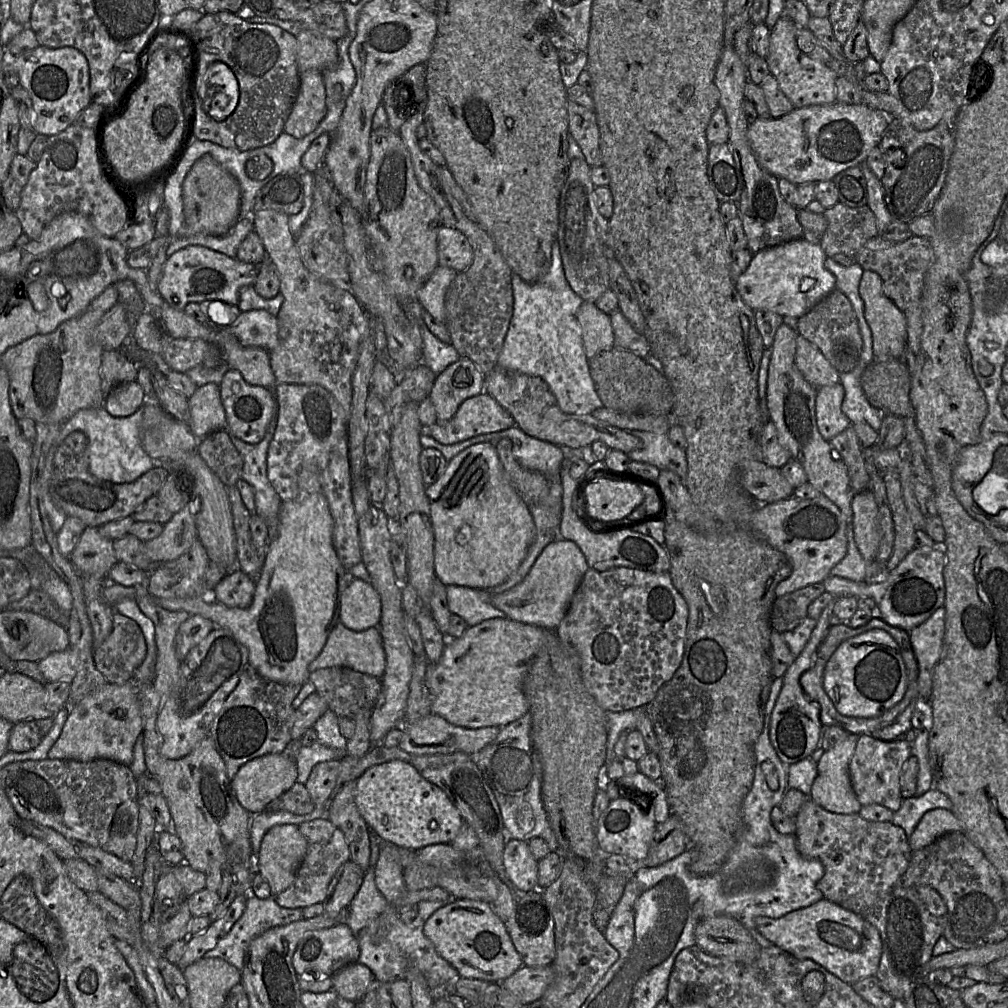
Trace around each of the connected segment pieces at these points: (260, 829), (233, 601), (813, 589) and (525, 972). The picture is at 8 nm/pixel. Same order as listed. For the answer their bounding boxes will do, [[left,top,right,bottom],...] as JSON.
[[250,811,304,871],[212,568,255,608],[770,583,824,633],[501,966,554,1005]]

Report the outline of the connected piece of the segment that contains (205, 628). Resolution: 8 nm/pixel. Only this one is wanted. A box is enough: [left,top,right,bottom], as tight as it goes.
[175,615,215,662]

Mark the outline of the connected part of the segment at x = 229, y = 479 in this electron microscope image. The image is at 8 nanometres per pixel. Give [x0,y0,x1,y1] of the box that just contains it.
[197,429,243,486]

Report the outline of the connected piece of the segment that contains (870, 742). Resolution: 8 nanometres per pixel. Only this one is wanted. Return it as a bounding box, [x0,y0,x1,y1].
[849,735,911,812]

